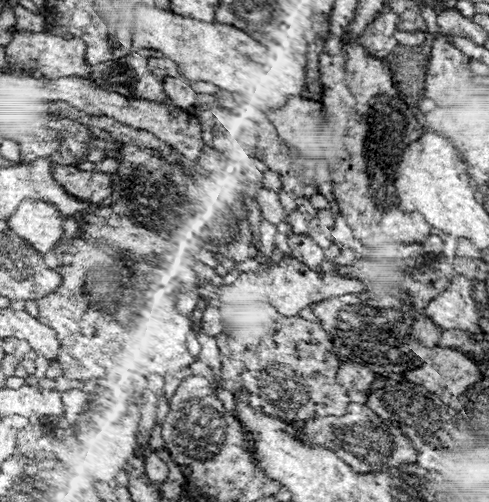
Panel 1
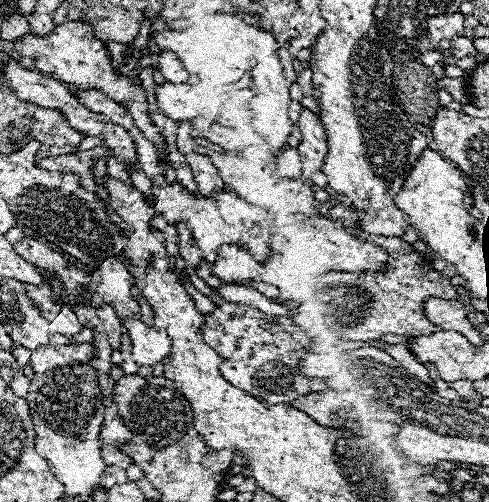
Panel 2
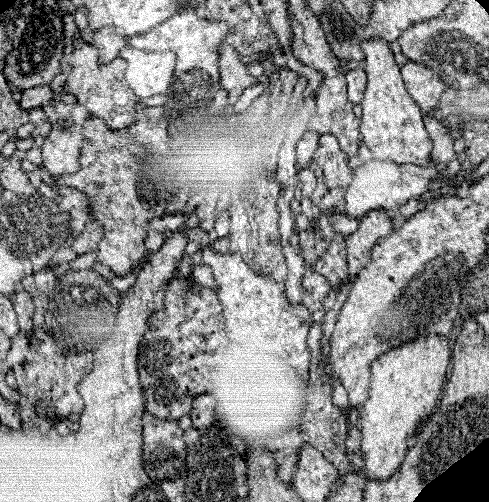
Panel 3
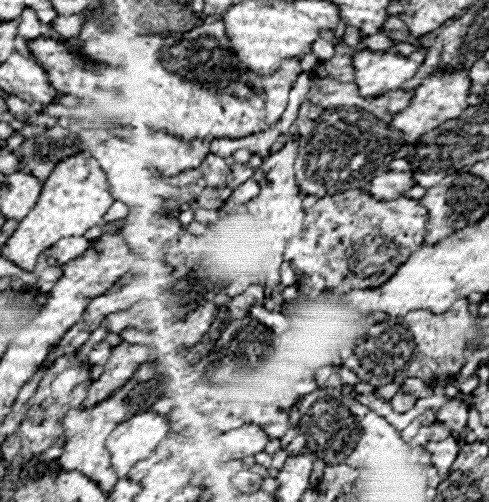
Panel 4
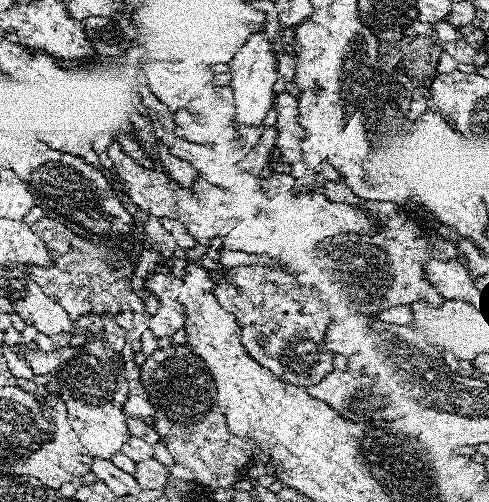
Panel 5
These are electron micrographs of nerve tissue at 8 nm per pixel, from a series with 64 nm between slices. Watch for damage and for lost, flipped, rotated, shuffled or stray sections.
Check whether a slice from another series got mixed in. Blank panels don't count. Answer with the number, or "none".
none

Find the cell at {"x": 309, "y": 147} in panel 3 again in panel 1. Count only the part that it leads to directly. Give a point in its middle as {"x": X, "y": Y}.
{"x": 209, "y": 161}

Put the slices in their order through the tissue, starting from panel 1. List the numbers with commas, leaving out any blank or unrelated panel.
1, 4, 3, 5, 2

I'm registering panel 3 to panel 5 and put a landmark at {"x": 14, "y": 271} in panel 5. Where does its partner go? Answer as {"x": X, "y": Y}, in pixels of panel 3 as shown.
{"x": 82, "y": 116}

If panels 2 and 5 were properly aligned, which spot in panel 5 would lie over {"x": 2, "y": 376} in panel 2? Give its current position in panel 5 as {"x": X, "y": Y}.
{"x": 22, "y": 358}

